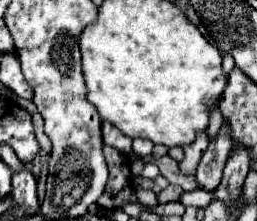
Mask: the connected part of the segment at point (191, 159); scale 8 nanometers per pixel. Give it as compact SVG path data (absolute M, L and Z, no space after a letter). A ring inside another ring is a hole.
M200 134L200 138L196 138L196 142L192 142L192 146L186 146L184 148L184 160L180 162L180 172L190 176L190 174L196 174L196 168L200 164L200 158L202 154L206 152L208 148L208 134Z

